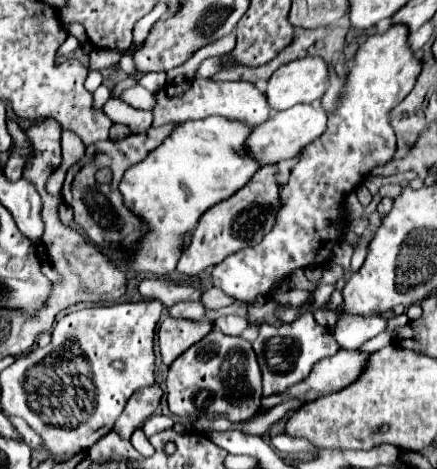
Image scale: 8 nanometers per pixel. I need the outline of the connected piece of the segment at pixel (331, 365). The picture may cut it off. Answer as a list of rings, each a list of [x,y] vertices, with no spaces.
[[[339,350],[337,354],[317,362],[317,366],[313,368],[313,374],[309,374],[309,378],[305,378],[305,382],[291,386],[283,396],[263,398],[263,410],[277,406],[279,402],[283,402],[291,396],[305,398],[307,402],[311,402],[325,394],[337,392],[337,390],[353,384],[363,374],[367,360],[369,360],[369,352]]]

